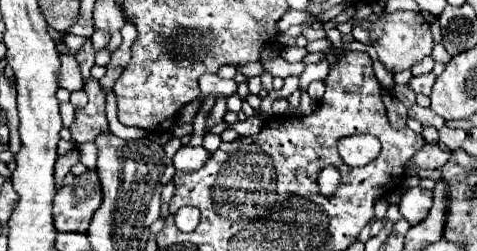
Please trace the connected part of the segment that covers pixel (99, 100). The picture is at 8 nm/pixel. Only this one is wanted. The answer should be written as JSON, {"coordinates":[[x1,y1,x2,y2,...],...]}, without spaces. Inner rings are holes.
{"coordinates":[[89,79,85,91,89,95,89,103,75,111,75,121,71,125,71,139,77,143,95,141,97,135,109,133,105,117,105,93,101,85,95,79]]}

